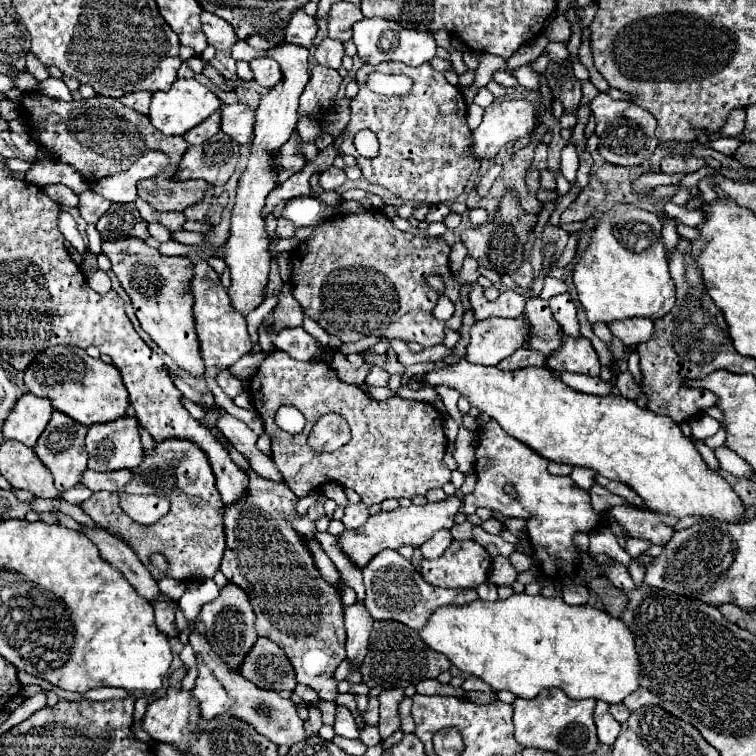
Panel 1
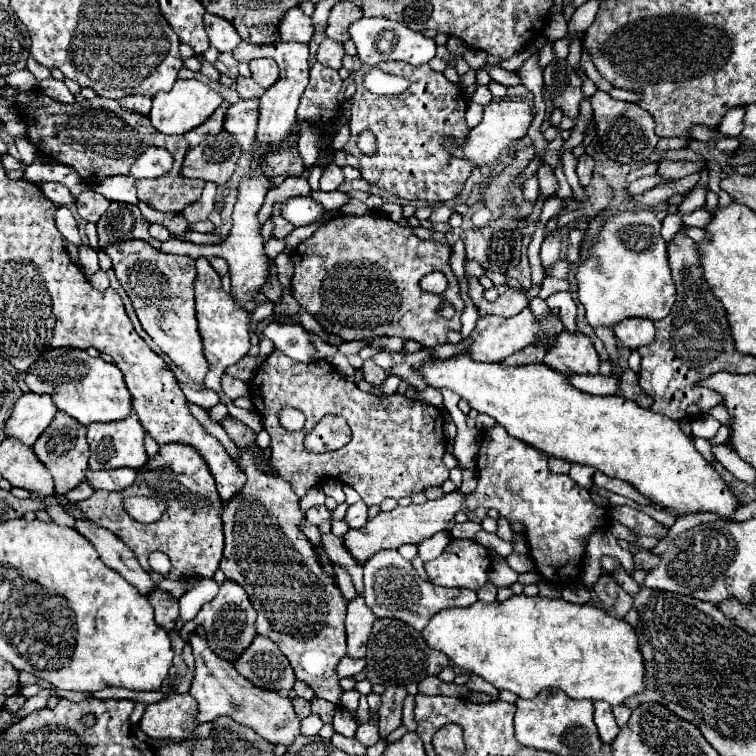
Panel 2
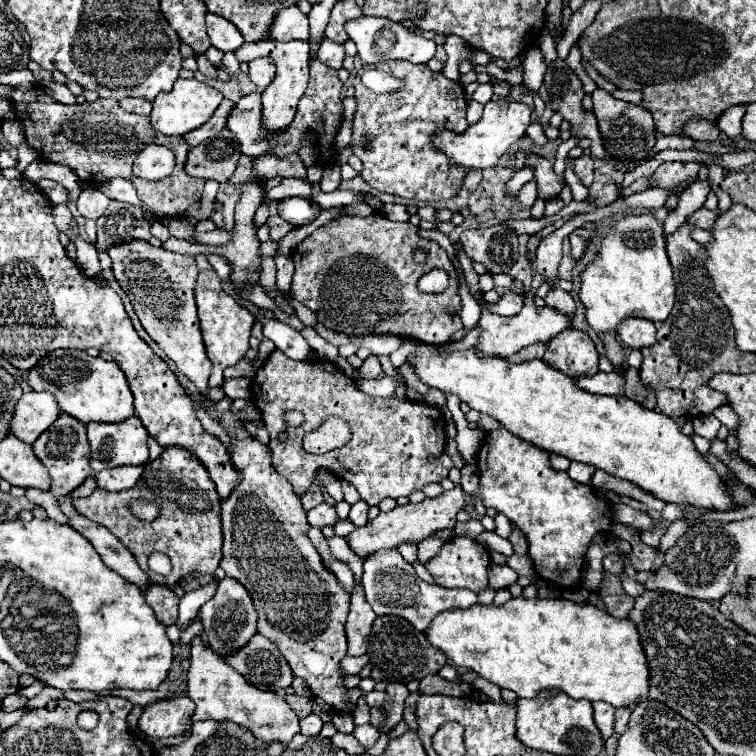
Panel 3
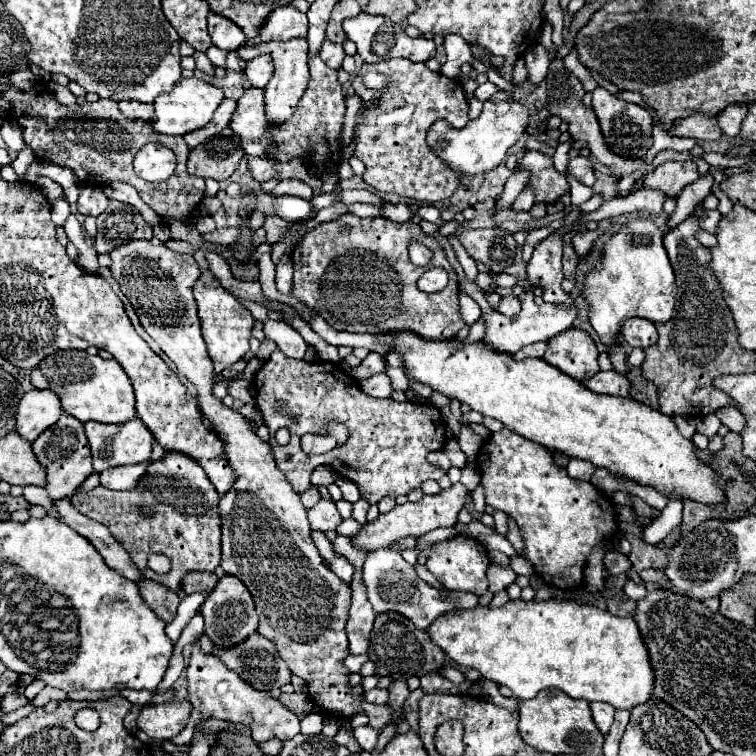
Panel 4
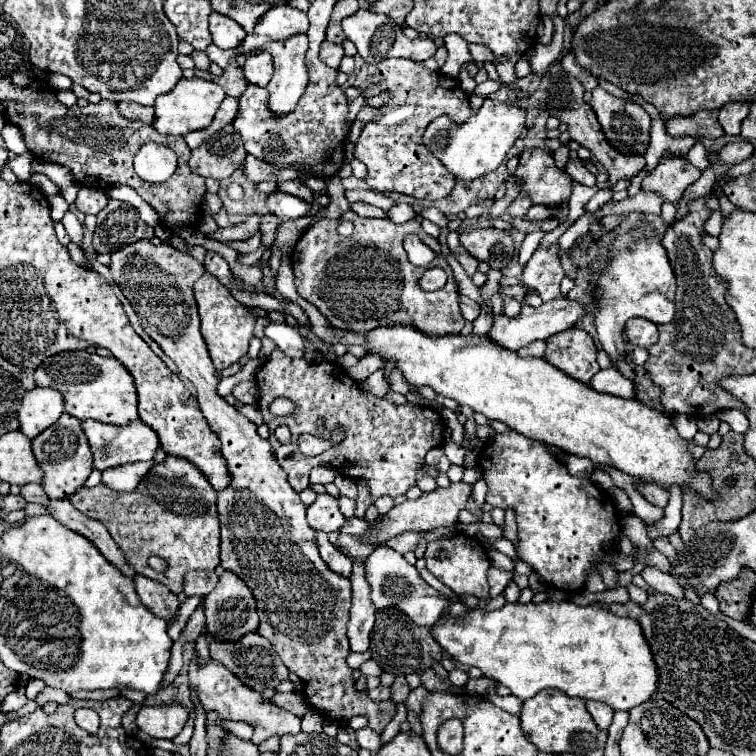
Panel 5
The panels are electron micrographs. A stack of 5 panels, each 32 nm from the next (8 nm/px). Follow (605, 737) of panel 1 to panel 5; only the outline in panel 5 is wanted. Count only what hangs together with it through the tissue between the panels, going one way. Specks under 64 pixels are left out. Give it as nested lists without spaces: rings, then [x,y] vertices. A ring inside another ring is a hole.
[[[590,700],[590,702],[586,702],[586,708],[588,708],[588,712],[592,714],[592,718],[594,718],[594,722],[596,722],[596,726],[600,728],[600,730],[608,730],[608,726],[612,724],[612,716],[614,716],[614,710],[612,708],[608,708],[608,704],[604,704],[604,702],[594,702],[594,700]]]

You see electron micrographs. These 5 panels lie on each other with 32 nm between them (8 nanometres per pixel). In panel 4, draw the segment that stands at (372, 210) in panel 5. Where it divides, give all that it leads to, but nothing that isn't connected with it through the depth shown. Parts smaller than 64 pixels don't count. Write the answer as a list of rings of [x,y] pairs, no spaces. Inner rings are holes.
[[[356,202],[356,204],[348,206],[348,212],[356,214],[356,216],[378,216],[380,208],[372,206],[372,204],[360,204],[360,202]]]

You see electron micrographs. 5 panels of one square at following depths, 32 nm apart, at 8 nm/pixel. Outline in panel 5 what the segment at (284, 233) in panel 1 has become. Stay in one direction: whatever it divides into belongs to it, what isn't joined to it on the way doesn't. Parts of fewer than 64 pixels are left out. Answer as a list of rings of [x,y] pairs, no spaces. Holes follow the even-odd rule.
[[[266,214],[262,218],[262,224],[260,224],[260,230],[262,230],[262,244],[266,244],[268,248],[274,244],[276,240],[276,232],[278,232],[278,226],[282,224],[282,220],[278,216],[272,216],[272,214]]]

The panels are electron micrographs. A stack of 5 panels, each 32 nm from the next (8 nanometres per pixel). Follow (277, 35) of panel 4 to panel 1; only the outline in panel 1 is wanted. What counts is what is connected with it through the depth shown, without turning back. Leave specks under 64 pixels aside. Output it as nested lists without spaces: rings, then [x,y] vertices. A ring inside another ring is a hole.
[[[300,10],[300,12],[294,12],[294,16],[286,28],[286,42],[302,46],[302,48],[310,48],[316,38],[316,32],[318,32],[316,18],[312,18],[304,10]]]

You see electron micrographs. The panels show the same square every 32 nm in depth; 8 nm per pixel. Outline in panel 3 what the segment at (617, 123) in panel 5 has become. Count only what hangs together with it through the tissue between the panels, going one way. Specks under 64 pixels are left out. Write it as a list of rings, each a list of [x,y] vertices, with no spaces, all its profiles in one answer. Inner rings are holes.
[[[600,88],[594,90],[592,102],[594,102],[594,114],[596,114],[596,120],[598,120],[598,130],[600,130],[606,152],[612,158],[622,160],[622,162],[648,158],[648,154],[650,154],[650,150],[656,142],[652,114],[648,110],[644,110],[642,106],[616,100],[606,90],[600,90]]]

